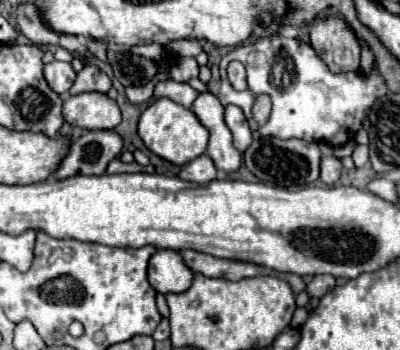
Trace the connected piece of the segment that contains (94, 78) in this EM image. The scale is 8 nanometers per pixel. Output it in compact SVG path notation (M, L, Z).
M85 65L83 71L77 73L77 79L73 83L73 87L69 89L71 95L79 95L85 91L99 91L99 93L107 93L111 89L111 79L95 65Z

